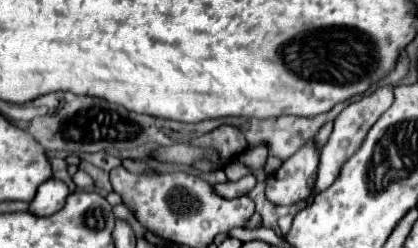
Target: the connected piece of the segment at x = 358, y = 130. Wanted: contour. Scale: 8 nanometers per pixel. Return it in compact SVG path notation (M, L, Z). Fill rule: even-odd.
M383 86L377 92L373 92L371 96L361 98L359 102L349 104L339 118L335 120L333 126L333 134L329 136L329 142L321 148L321 160L319 160L319 176L317 176L317 184L315 184L315 192L323 192L327 190L335 178L339 176L339 170L343 168L343 162L347 162L347 158L351 158L351 154L355 154L359 150L359 146L363 144L369 128L379 120L379 116L393 104L393 88L391 86Z

